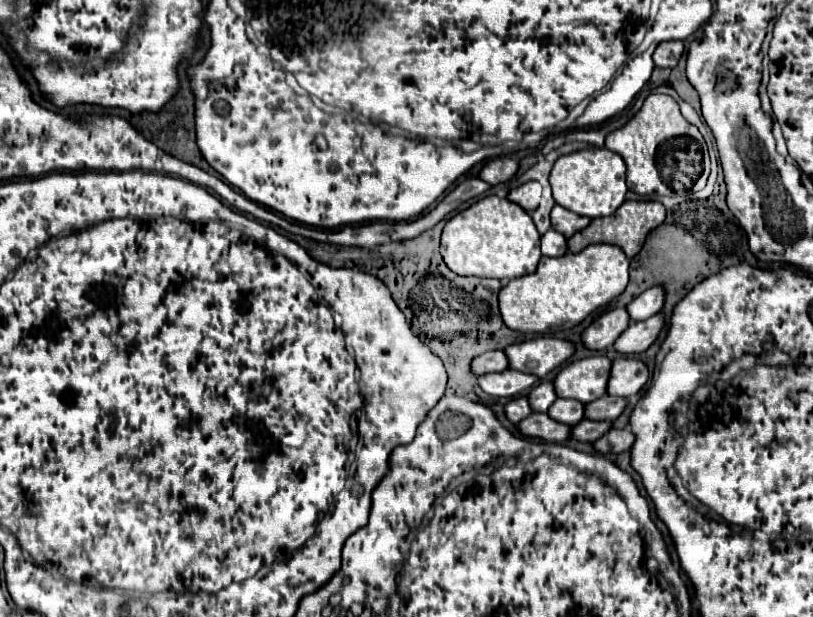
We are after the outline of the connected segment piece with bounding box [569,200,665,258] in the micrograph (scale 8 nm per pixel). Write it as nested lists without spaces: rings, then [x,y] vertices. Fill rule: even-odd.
[[[625,200],[617,208],[615,214],[605,216],[605,218],[593,218],[591,224],[585,230],[573,234],[573,238],[569,238],[569,252],[581,252],[589,244],[605,242],[605,244],[619,246],[629,258],[633,258],[641,250],[647,234],[653,228],[657,228],[663,220],[665,220],[665,206],[661,202],[657,202],[657,200],[645,200],[645,202],[641,202],[641,200]]]

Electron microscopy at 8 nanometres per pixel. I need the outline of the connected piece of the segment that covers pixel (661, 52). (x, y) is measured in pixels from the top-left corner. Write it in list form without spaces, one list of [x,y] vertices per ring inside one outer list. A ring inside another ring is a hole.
[[[667,40],[655,48],[653,62],[659,68],[675,68],[681,54],[683,54],[683,42],[681,40]]]

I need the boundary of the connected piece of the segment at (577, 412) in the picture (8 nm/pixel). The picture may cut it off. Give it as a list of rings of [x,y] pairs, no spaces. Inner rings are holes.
[[[557,398],[549,412],[547,412],[553,420],[561,422],[561,424],[577,424],[581,418],[583,418],[583,404],[577,402],[577,400],[565,400],[565,398]]]

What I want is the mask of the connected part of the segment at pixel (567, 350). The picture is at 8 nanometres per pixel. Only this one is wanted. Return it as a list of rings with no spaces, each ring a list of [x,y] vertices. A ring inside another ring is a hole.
[[[537,336],[505,348],[509,368],[517,366],[519,372],[545,378],[553,368],[563,364],[573,354],[573,344],[553,336]]]

